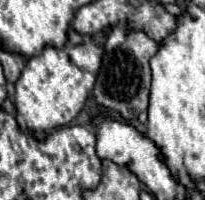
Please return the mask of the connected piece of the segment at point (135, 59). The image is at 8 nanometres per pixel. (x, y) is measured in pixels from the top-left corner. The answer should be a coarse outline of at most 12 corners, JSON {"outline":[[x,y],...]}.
{"outline":[[141,30],[103,56],[93,90],[123,118],[145,110],[149,58],[157,52]]}

